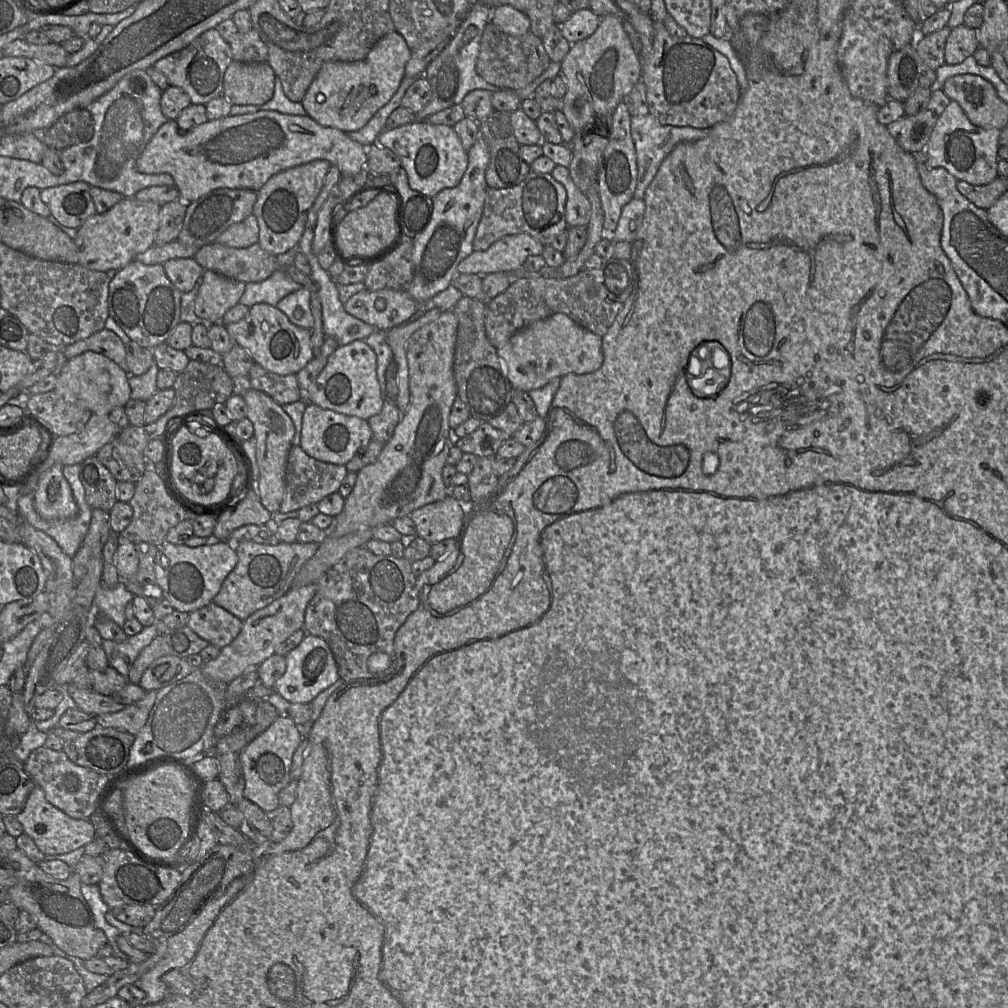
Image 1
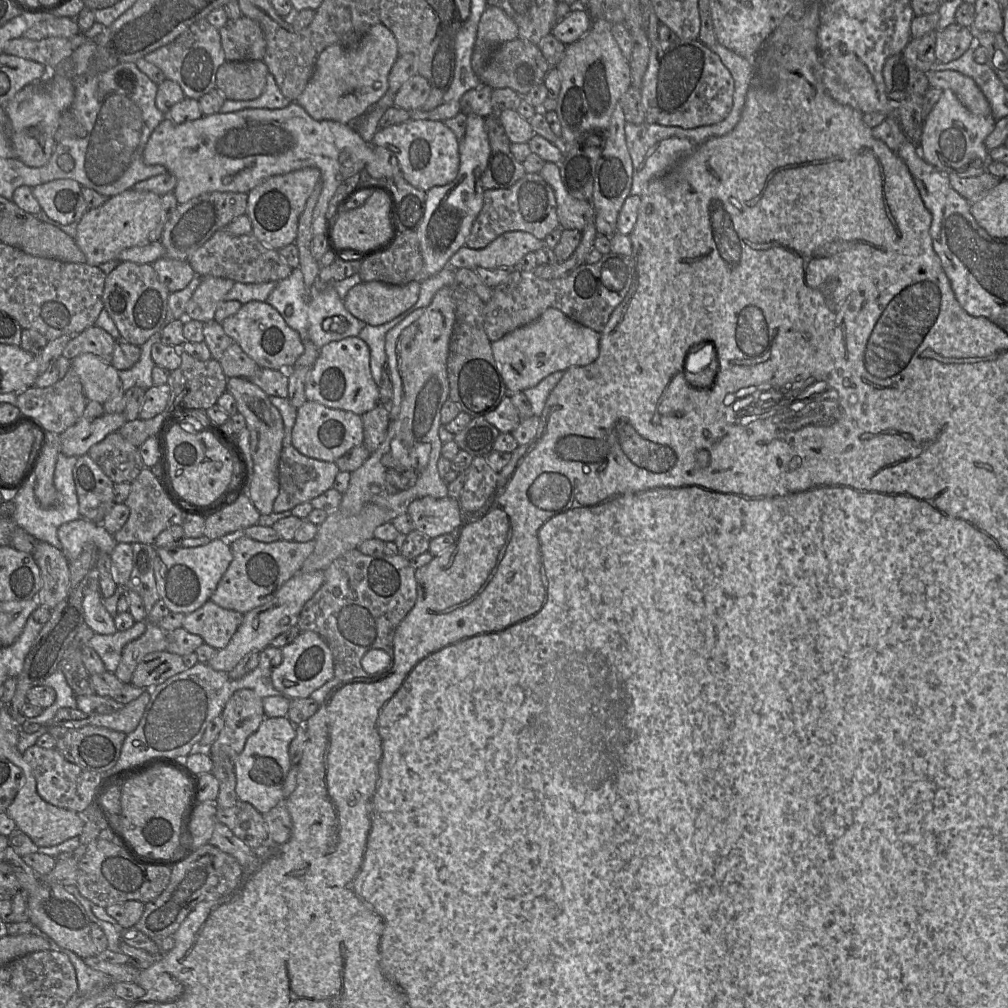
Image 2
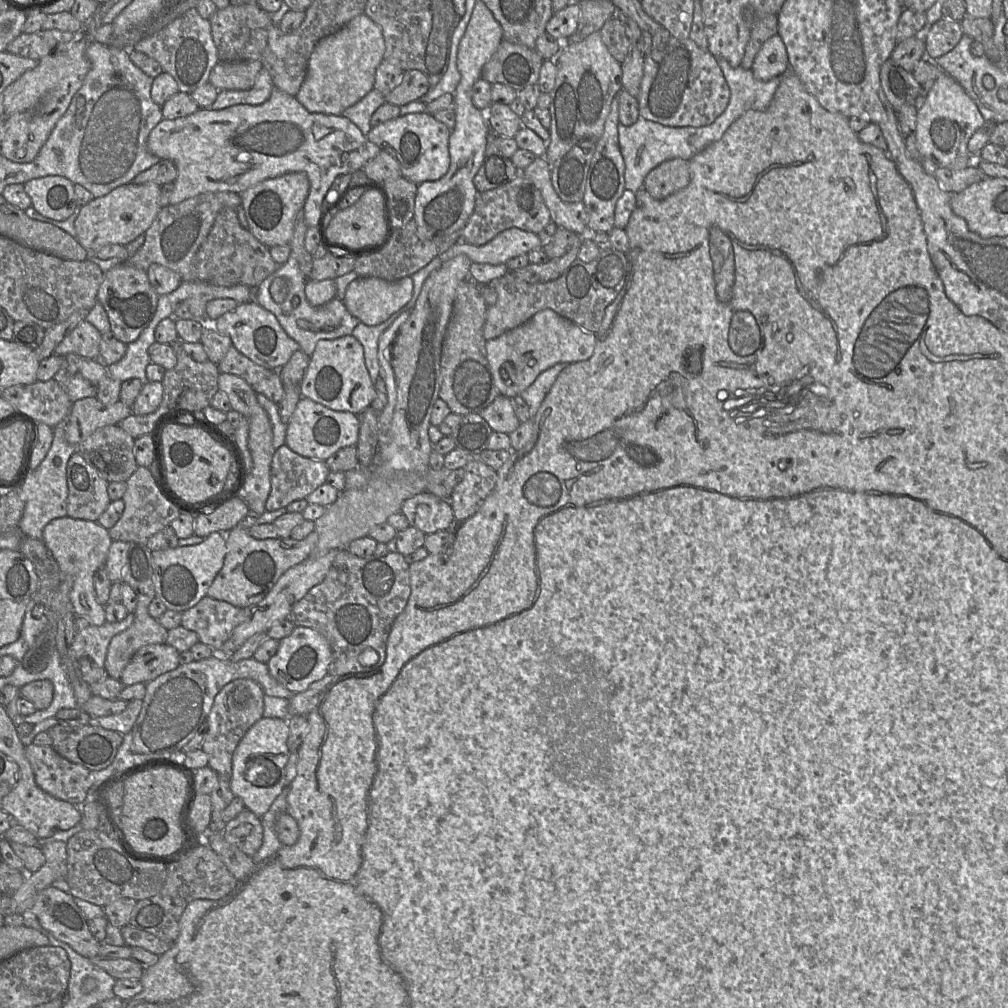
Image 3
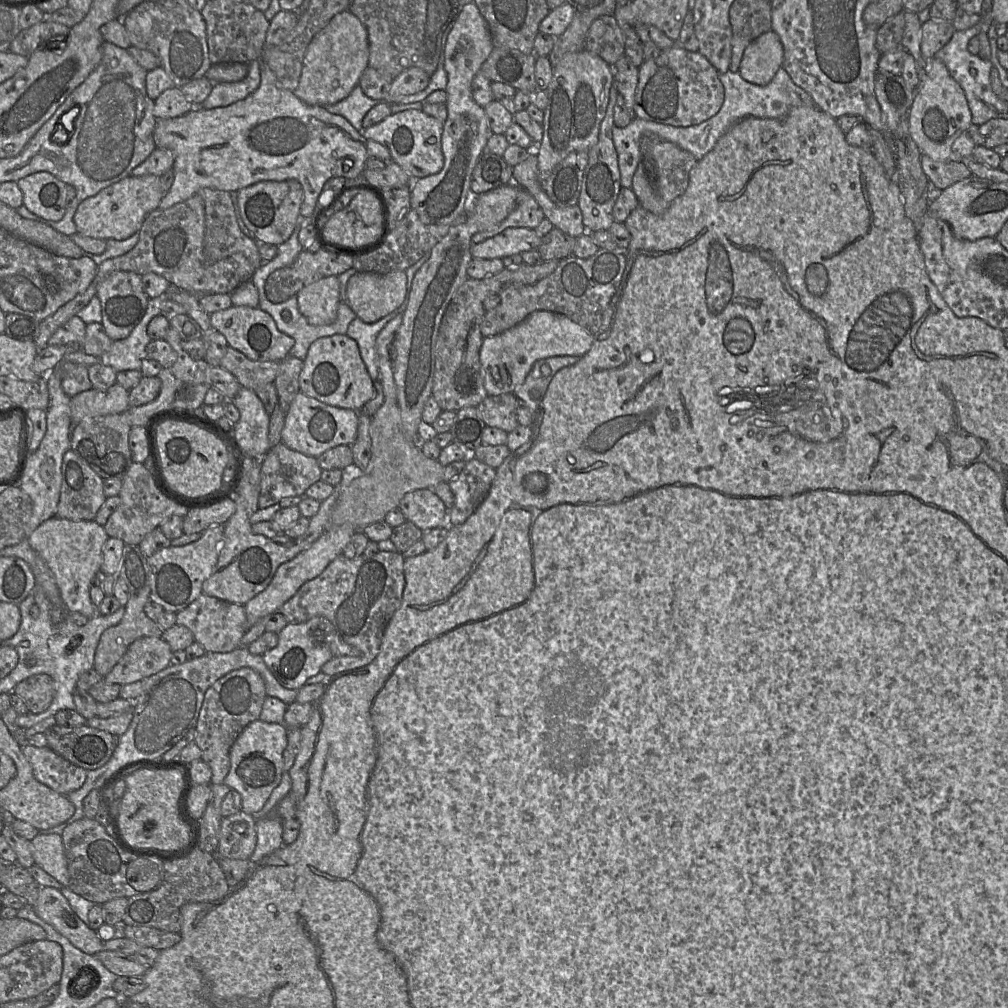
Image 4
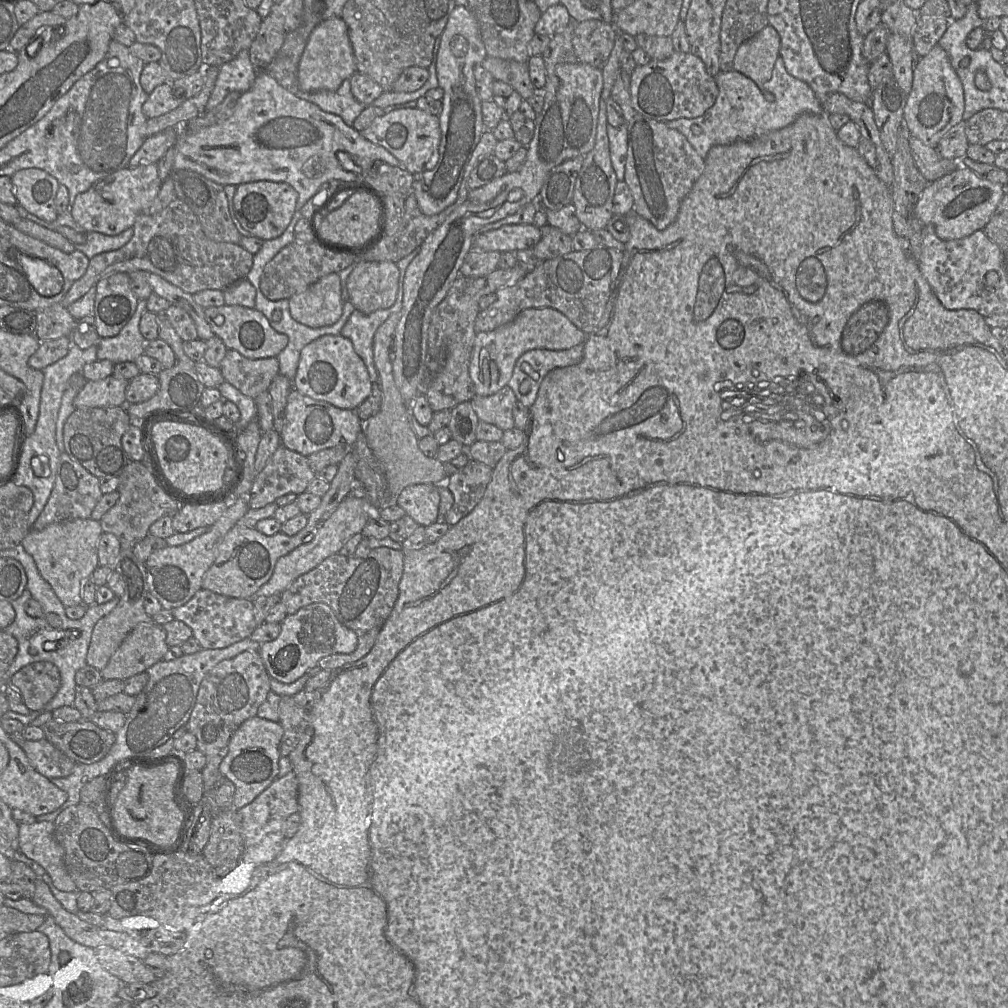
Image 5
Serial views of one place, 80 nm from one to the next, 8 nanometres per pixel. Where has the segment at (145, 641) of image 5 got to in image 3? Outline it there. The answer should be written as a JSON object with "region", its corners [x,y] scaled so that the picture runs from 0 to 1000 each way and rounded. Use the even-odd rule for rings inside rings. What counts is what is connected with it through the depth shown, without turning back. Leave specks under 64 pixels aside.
{"region":[[[166,638],[144,640],[131,651],[118,676],[123,681],[145,679],[176,663],[179,660],[177,650],[178,647]]]}

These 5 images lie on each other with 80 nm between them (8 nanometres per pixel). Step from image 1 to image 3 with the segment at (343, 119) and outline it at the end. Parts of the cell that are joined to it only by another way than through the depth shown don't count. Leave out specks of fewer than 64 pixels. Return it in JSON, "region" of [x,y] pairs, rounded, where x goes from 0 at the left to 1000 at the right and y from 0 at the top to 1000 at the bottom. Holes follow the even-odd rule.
{"region":[[[362,14],[353,16],[347,22],[345,22],[340,28],[338,28],[337,30],[328,35],[321,37],[313,45],[306,61],[304,76],[302,78],[301,83],[299,84],[297,91],[294,93],[294,97],[308,111],[339,114],[339,112],[344,107],[356,101],[364,92],[366,92],[368,89],[371,88],[373,69],[380,61],[381,51],[382,51],[382,43],[377,27]]]}

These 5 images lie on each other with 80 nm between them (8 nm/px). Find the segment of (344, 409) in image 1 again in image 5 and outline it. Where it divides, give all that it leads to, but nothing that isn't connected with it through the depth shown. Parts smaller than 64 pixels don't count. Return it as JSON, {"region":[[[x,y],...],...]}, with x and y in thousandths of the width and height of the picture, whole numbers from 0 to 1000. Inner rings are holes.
{"region":[[[337,331],[321,332],[305,341],[299,347],[291,376],[292,385],[298,390],[348,407],[352,407],[368,391],[369,381],[364,364],[348,337]]]}

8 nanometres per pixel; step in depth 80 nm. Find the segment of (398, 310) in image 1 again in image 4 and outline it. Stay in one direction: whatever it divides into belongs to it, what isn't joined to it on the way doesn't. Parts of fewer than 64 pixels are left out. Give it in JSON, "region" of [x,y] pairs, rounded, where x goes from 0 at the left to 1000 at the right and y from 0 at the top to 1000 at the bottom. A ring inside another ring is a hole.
{"region":[[[398,268],[385,271],[354,269],[344,281],[343,300],[358,317],[373,319],[399,303],[404,281],[404,273]]]}

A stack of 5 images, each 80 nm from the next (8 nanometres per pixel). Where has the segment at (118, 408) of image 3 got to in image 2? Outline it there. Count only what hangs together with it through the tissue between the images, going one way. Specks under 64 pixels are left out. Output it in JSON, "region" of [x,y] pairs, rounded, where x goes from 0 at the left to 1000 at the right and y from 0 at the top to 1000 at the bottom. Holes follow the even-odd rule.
{"region":[[[87,398],[81,414],[59,431],[60,448],[78,453],[125,419],[123,410],[106,410],[100,400]]]}

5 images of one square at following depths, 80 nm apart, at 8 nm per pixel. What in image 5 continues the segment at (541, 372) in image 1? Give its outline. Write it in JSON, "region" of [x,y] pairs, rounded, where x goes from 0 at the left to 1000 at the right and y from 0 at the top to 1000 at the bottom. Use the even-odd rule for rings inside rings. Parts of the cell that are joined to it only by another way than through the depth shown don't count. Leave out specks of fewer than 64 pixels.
{"region":[[[525,306],[489,328],[472,330],[465,361],[472,393],[486,393],[502,383],[513,356],[519,350],[529,346],[562,347],[580,340],[581,337],[582,332],[578,328],[549,306]]]}

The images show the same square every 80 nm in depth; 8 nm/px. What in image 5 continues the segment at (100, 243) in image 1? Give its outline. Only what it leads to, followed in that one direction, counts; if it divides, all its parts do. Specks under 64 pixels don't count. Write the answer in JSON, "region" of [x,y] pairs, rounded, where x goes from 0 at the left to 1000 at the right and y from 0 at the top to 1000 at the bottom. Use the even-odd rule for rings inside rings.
{"region":[[[155,162],[141,163],[134,167],[127,165],[77,192],[71,204],[71,214],[83,231],[117,233],[132,226],[136,215],[144,211],[153,200],[161,182]]]}

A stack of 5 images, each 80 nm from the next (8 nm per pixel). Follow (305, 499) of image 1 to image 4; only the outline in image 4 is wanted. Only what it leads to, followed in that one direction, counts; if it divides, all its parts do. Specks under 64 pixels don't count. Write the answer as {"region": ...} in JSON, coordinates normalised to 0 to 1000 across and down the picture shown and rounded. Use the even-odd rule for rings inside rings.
{"region":[[[278,439],[269,443],[263,451],[258,466],[258,488],[256,502],[258,505],[276,500],[285,493],[301,493],[305,485],[318,476],[319,464],[313,453],[303,451]]]}

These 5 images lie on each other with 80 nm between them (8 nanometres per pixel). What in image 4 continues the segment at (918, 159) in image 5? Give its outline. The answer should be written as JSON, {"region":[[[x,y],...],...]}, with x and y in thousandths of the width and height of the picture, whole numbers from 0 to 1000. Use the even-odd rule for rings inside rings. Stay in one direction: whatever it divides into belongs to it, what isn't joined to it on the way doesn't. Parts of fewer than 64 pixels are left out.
{"region":[[[917,153],[914,155],[914,165],[926,188],[937,188],[966,174],[954,160],[928,160]]]}

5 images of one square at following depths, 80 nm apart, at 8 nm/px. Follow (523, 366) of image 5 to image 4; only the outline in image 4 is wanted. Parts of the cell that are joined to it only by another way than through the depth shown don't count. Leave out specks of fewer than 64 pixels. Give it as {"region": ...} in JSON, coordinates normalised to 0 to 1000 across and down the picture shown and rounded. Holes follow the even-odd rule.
{"region":[[[548,353],[531,359],[521,379],[511,385],[513,396],[522,400],[525,406],[531,410],[540,394],[549,373],[556,366],[573,359],[573,353]]]}

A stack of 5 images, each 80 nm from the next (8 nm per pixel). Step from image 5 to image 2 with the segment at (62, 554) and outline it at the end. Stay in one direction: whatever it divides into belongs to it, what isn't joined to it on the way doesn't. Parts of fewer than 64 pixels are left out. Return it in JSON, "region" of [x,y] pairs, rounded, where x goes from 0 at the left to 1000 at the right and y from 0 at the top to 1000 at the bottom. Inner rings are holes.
{"region":[[[83,514],[62,520],[57,532],[67,557],[75,555],[85,541],[94,541],[98,548],[110,550],[116,539],[100,519]],[[95,563],[85,570],[85,581],[82,586],[81,602],[84,618],[96,629],[113,629],[116,624],[112,611],[100,597]]]}

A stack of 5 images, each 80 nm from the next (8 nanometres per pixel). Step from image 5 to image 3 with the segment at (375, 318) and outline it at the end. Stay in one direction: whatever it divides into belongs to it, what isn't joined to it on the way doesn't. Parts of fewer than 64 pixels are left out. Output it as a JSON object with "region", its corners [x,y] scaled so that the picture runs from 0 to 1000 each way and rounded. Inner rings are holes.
{"region":[[[393,309],[383,318],[366,323],[357,319],[350,327],[349,333],[355,336],[361,346],[362,361],[371,380],[377,373],[378,363],[376,359],[376,334],[398,313]]]}

